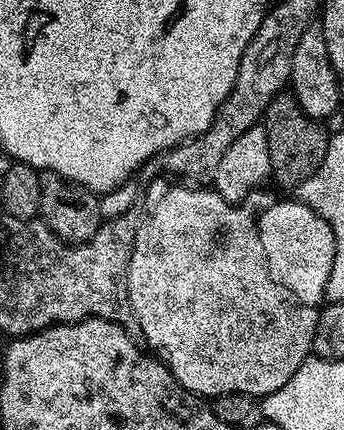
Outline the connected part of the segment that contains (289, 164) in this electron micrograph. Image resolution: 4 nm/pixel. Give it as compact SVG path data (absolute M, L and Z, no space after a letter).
M290 91L278 93L271 100L266 113L261 118L261 124L269 139L269 159L271 160L273 181L276 181L283 189L298 190L299 186L305 183L305 179L309 179L309 175L313 175L313 171L317 171L317 167L321 167L321 159L325 159L327 150L328 130L323 130L324 126L320 122L313 120L312 117L301 111L294 93Z

